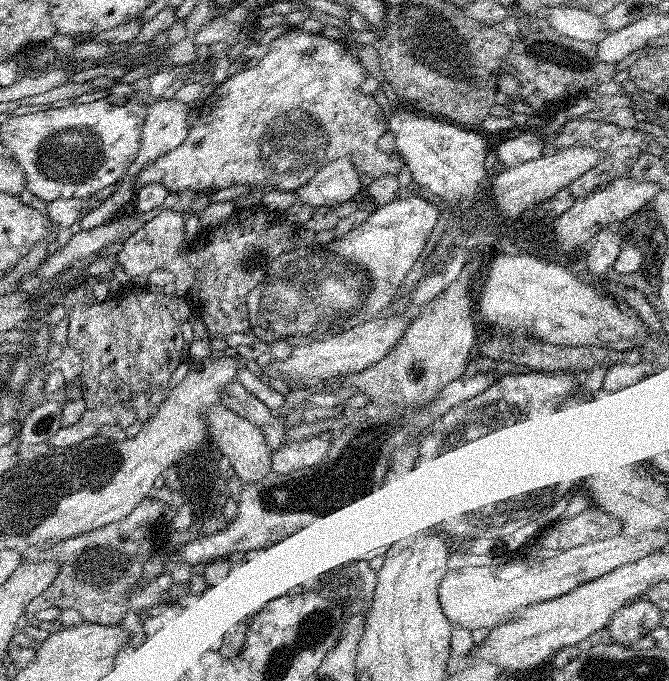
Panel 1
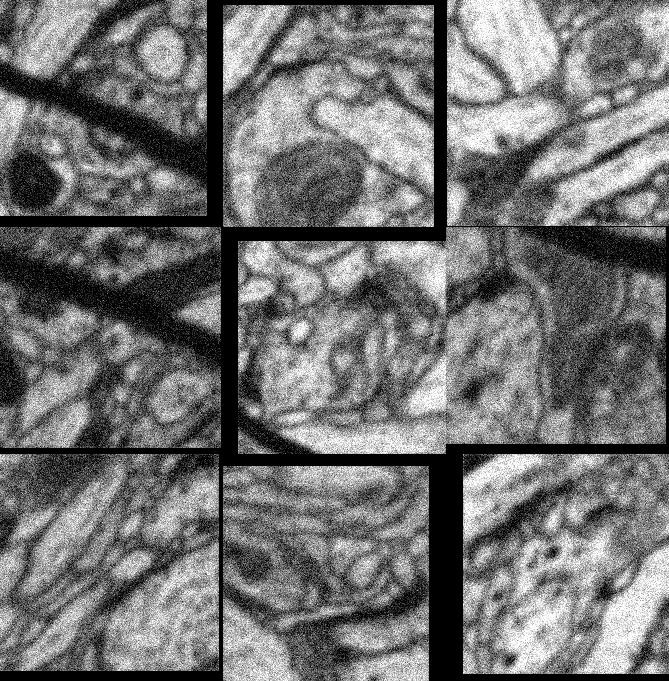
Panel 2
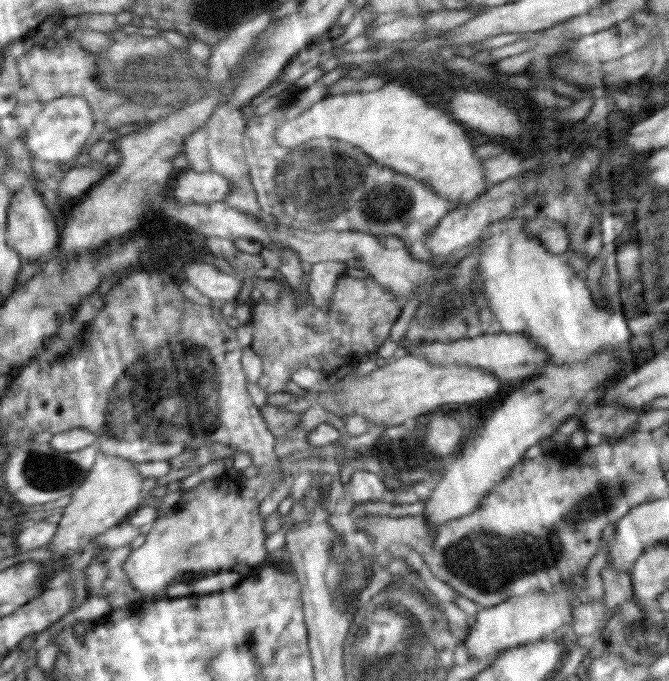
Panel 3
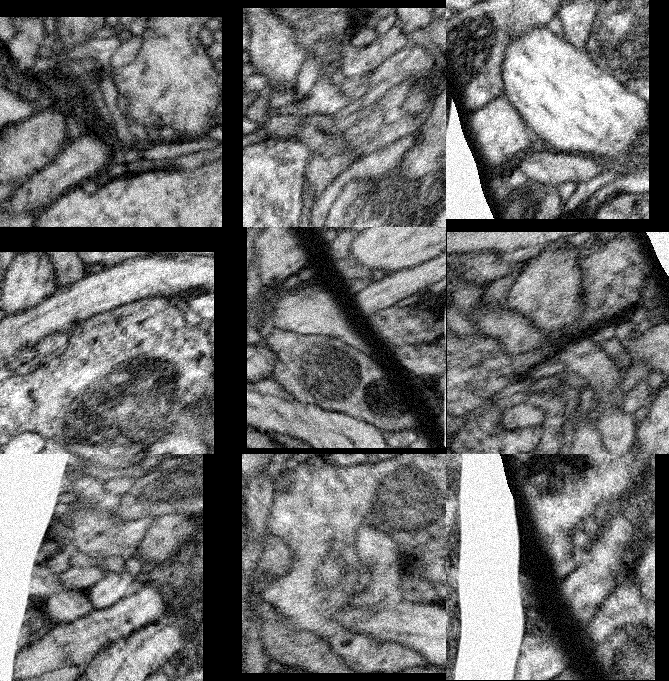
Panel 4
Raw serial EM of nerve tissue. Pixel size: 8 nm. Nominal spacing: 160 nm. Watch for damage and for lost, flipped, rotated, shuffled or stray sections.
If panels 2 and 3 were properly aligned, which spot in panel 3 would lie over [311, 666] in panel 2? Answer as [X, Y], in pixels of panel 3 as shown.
[552, 196]

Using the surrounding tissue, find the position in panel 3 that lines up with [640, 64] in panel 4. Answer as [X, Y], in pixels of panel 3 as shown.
[646, 306]

